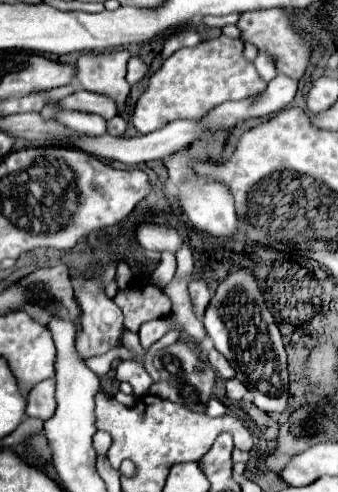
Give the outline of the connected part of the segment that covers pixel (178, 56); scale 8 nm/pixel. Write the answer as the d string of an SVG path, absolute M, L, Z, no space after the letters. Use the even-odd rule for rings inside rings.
M197 22L187 24L185 28L167 36L163 42L161 56L167 60L149 78L149 86L139 96L145 100L137 100L133 110L131 120L141 134L159 130L173 120L195 120L195 118L201 120L215 106L227 100L247 100L261 94L267 88L267 82L257 74L253 62L247 62L243 54L241 38L229 38L221 34L219 38L211 38L203 42L203 32L197 28ZM185 46L195 46L195 48L185 48ZM235 68L239 68L239 72Z

